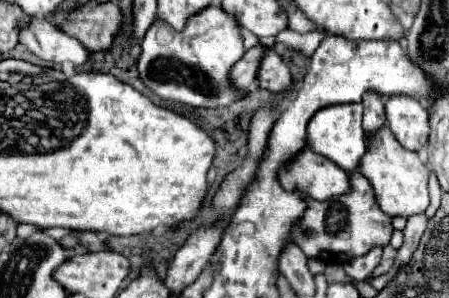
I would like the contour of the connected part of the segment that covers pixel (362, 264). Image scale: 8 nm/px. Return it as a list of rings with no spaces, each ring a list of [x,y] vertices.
[[[381,246],[371,248],[365,256],[361,258],[353,258],[349,262],[345,262],[345,272],[353,278],[353,280],[365,280],[373,274],[373,270],[379,266],[381,262]]]

